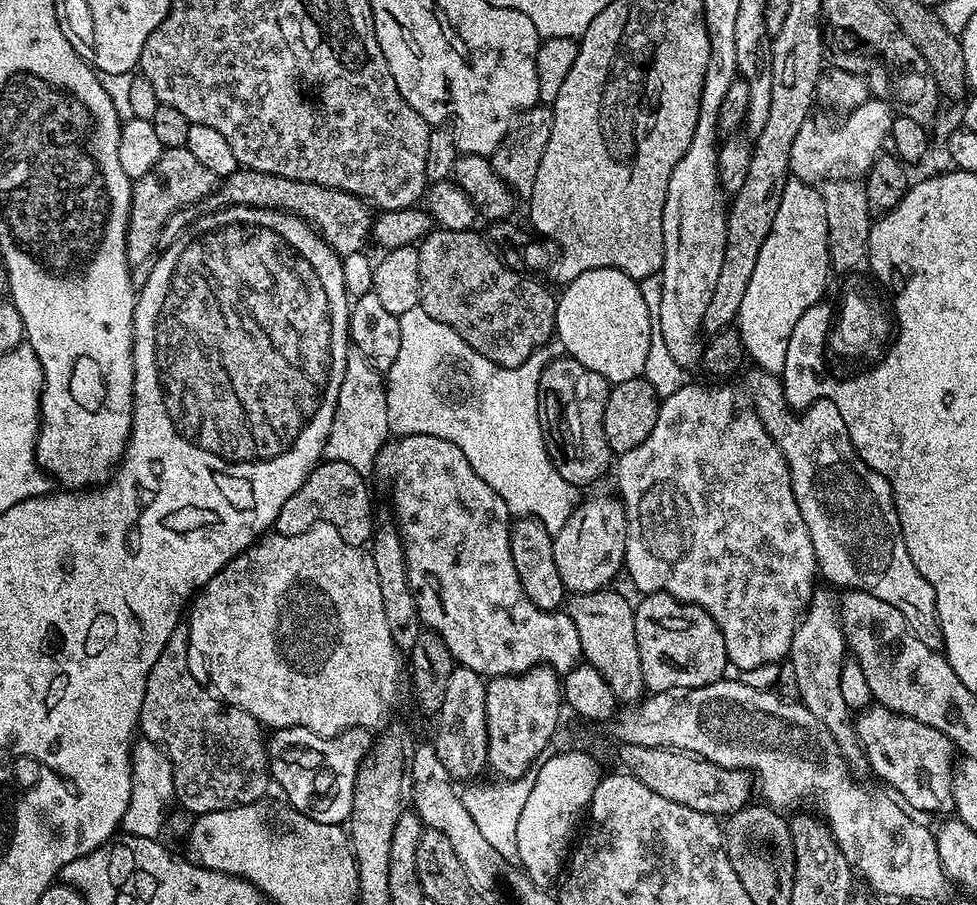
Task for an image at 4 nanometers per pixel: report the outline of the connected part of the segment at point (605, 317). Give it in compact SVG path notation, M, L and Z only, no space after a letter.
M599 268L586 270L586 274L578 274L569 284L563 285L556 302L555 339L565 348L567 355L576 360L586 370L594 370L594 374L602 374L609 385L618 382L639 380L644 375L646 354L650 351L651 332L654 329L654 314L646 308L640 285L630 274L622 274L622 270Z

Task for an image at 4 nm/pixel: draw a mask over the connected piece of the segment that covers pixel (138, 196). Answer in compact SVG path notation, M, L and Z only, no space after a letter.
M186 147L166 148L160 160L148 173L134 180L132 185L132 209L128 219L126 234L126 254L129 265L147 265L157 251L156 243L162 234L162 226L173 219L179 208L188 208L191 204L203 201L212 195L218 187L218 177L210 174L194 154Z

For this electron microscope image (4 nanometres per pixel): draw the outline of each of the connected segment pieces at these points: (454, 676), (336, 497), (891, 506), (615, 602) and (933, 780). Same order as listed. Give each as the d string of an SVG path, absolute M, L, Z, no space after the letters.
M457 666L450 674L450 682L446 685L446 698L442 701L438 713L440 725L436 728L436 756L440 764L449 772L453 781L468 780L480 771L485 771L488 762L488 735L486 734L486 680L474 670Z
M324 460L312 469L312 473L286 498L282 510L278 510L274 528L279 535L293 536L310 530L315 524L333 524L339 528L342 538L350 546L364 548L371 541L374 531L372 520L372 496L368 493L365 477L346 462Z
M753 367L751 371L744 380L748 387L746 396L762 426L766 426L770 438L774 438L778 450L782 450L786 458L794 498L798 502L802 522L806 522L806 530L814 546L819 575L823 579L825 576L829 585L841 584L841 589L865 592L874 598L882 598L882 602L894 606L894 610L898 610L898 614L906 618L906 626L922 642L926 642L926 646L939 649L942 637L940 619L936 613L934 586L930 586L930 582L926 582L926 578L918 574L918 566L914 566L910 550L906 550L898 510L892 497L891 482L870 466L866 466L866 462L862 462L856 447L850 442L846 422L842 422L842 414L838 414L838 406L833 400L816 398L805 412L795 416L784 401L786 388L781 377L758 367Z
M613 590L582 592L567 601L566 611L578 626L583 659L606 678L606 686L614 690L617 701L632 706L645 695L642 658L638 658L638 638L634 634L634 608L624 596Z
M869 706L861 711L855 717L854 725L867 767L872 767L877 778L885 780L880 782L887 785L909 809L940 812L951 805L954 763L951 740L934 730L934 726L926 726L914 718L906 718L894 710L879 706Z

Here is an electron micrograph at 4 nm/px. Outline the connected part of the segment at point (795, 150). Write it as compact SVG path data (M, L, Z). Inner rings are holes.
M869 98L864 104L847 113L838 121L832 116L813 114L806 122L802 122L802 130L798 130L794 138L794 146L790 146L790 172L799 183L813 186L825 182L843 180L855 181L867 173L868 167L881 155L883 146L892 131L894 112L888 109L889 101L884 98Z

